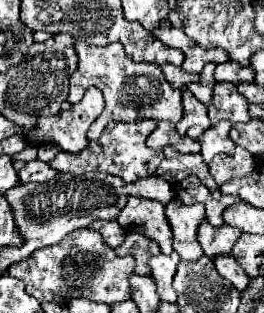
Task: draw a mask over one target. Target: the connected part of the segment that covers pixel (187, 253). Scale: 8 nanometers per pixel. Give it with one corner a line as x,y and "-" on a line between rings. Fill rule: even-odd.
172,198
166,204
166,218
174,234
174,250
180,254
182,260
194,262
204,252
196,238
196,228
204,220
204,206
202,204
180,204
180,198

